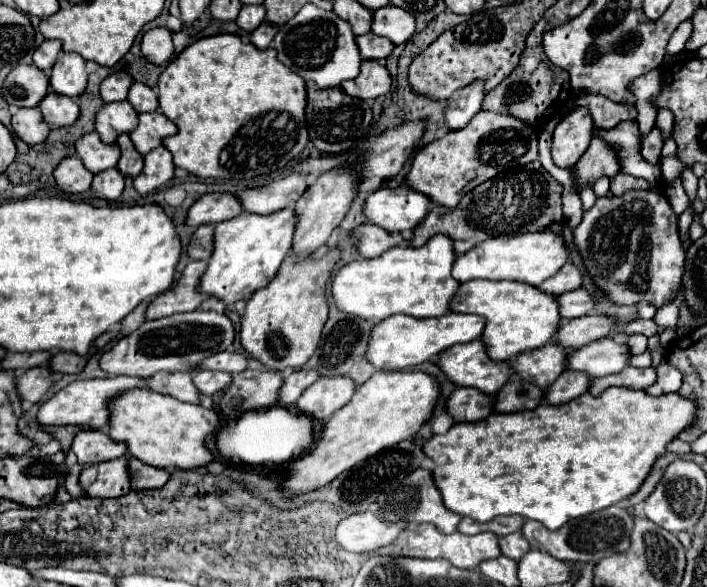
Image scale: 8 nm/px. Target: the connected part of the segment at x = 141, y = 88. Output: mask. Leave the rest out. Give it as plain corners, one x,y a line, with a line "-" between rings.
133,83
129,89
129,103
135,107
137,113
145,113
145,111
157,111
159,109
159,101
155,91
145,85
145,83

